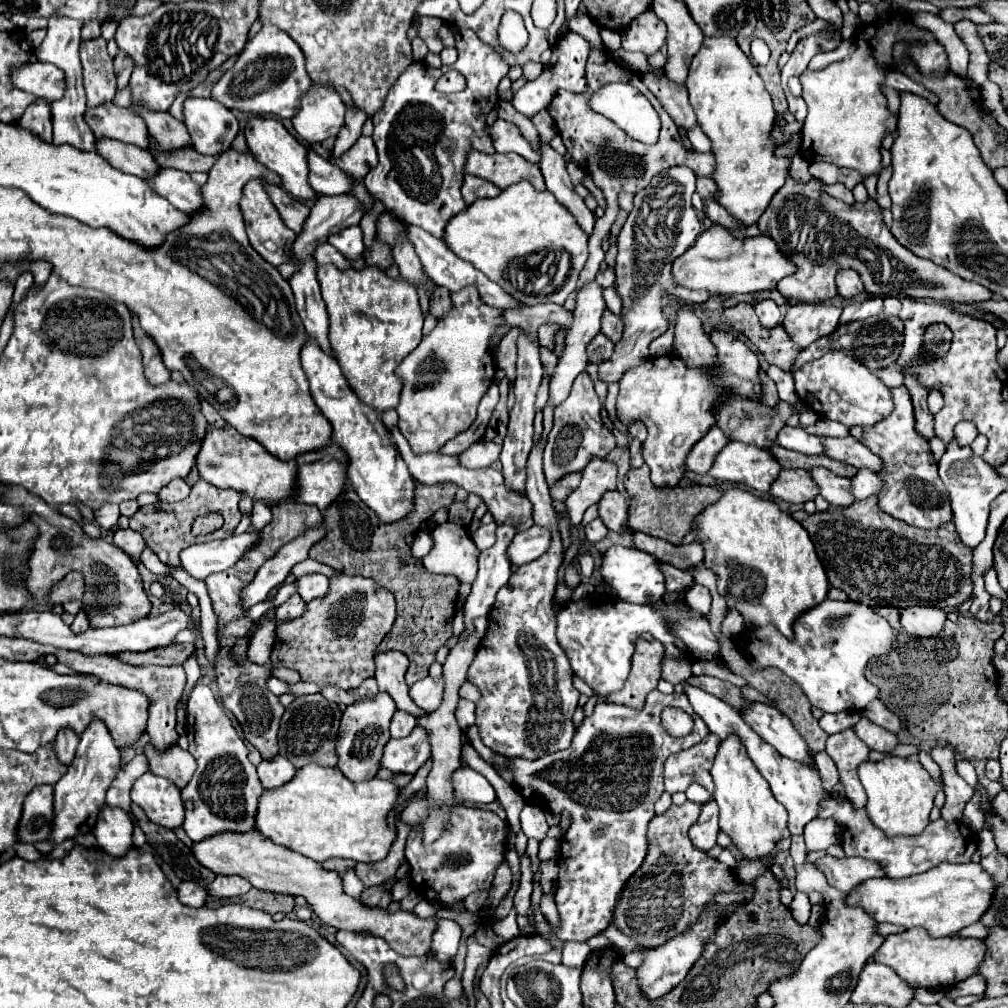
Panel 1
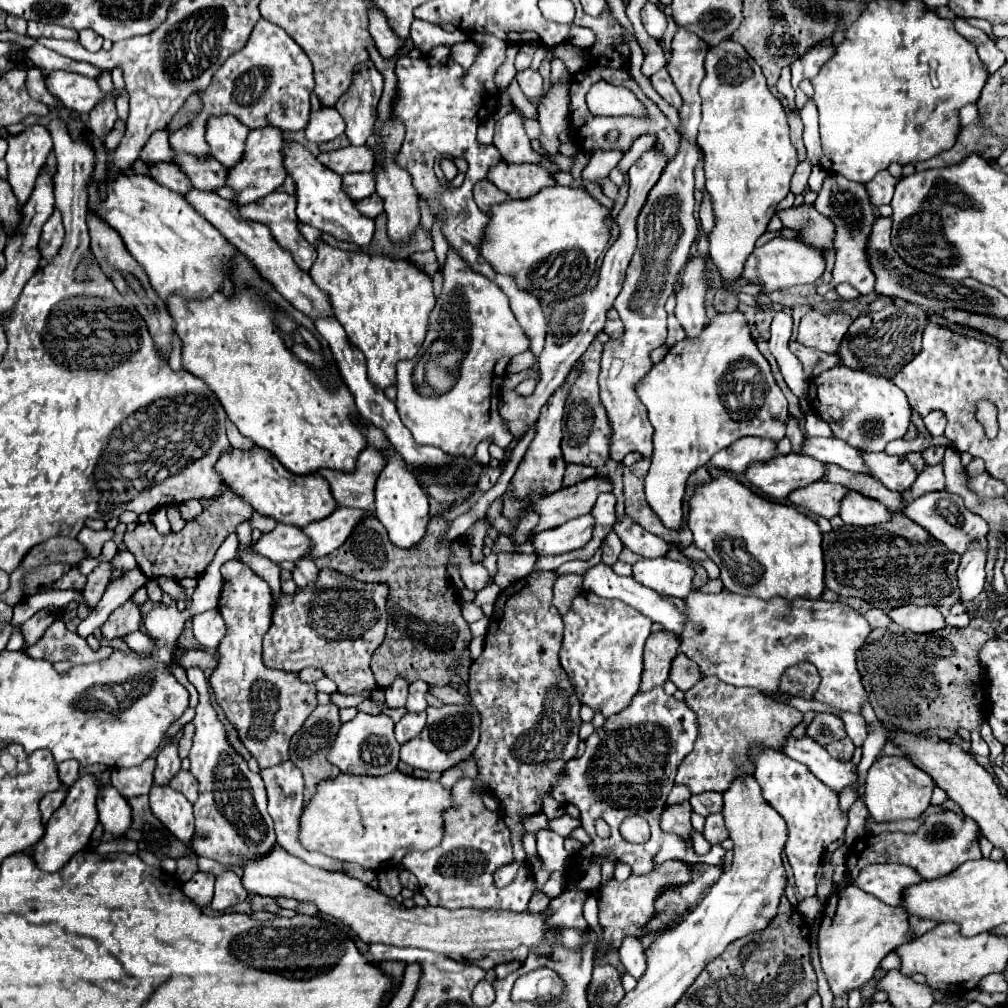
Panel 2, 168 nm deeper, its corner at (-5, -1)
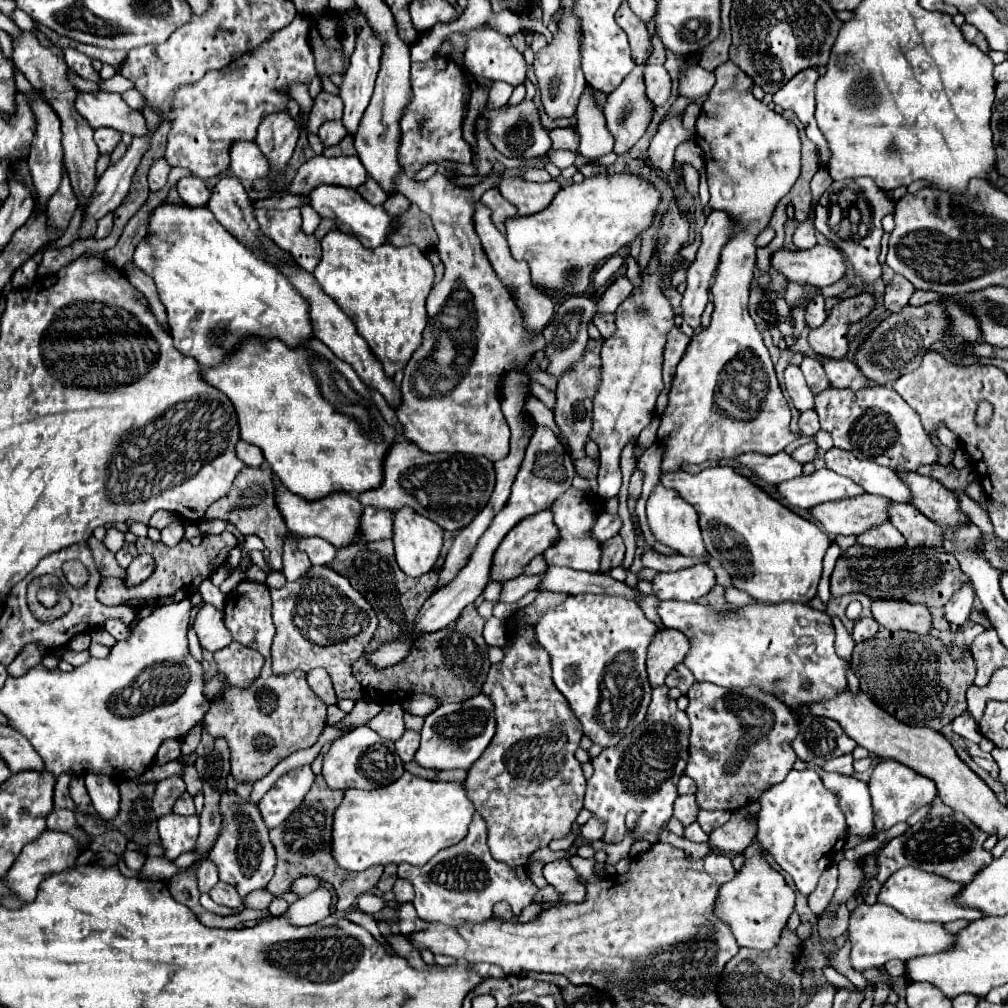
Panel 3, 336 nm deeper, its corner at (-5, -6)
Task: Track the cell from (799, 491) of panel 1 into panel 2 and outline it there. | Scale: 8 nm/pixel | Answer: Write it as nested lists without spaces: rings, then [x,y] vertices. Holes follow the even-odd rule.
[[[818,481],[804,489],[794,491],[788,499],[804,509],[810,509],[814,515],[832,519],[840,511],[840,501],[848,495],[850,489],[842,485],[834,485],[830,481]]]

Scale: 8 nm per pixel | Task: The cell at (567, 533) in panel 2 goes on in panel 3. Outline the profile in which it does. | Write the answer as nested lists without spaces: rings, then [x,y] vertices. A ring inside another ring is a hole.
[[[602,512],[602,514],[598,516],[598,520],[594,522],[594,526],[590,528],[588,534],[590,534],[594,540],[604,542],[604,540],[612,538],[614,534],[618,534],[618,530],[620,530],[620,518]]]

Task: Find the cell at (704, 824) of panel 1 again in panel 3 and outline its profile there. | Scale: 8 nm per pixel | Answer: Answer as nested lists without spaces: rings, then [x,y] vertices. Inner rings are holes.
[[[732,814],[732,818],[710,832],[708,842],[722,850],[722,852],[732,852],[732,854],[740,854],[756,836],[756,826],[750,824],[746,818]]]

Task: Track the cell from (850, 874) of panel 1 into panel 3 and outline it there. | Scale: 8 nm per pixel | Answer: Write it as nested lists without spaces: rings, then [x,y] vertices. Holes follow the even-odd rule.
[[[900,868],[896,870],[880,888],[878,892],[878,902],[892,906],[894,910],[898,910],[900,914],[904,914],[906,918],[912,920],[932,920],[932,922],[952,922],[958,918],[964,920],[976,920],[982,914],[978,910],[968,910],[968,908],[960,908],[960,906],[952,906],[952,902],[948,902],[948,898],[952,898],[952,894],[956,894],[956,890],[960,890],[962,884],[956,882],[948,882],[946,878],[940,878],[936,874],[924,872],[920,868]]]

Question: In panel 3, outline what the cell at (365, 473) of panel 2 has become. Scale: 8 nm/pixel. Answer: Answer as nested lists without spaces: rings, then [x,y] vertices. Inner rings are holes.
[[[396,442],[384,456],[382,464],[382,484],[378,488],[366,490],[358,494],[358,500],[362,506],[374,506],[374,508],[386,508],[396,510],[396,506],[412,506],[416,512],[424,514],[426,518],[432,518],[438,526],[444,530],[460,530],[472,522],[472,518],[486,506],[492,486],[494,486],[494,466],[484,456],[472,456],[472,454],[424,454],[418,446],[412,442]]]

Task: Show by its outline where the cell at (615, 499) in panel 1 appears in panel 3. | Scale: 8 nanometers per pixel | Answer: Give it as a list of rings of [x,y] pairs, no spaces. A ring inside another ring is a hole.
[[[650,546],[642,552],[642,564],[646,568],[656,570],[656,572],[676,572],[676,570],[682,570],[682,568],[688,568],[688,566],[700,564],[700,562],[702,560],[692,560],[692,558],[686,558],[686,556],[680,556],[680,554],[664,556]]]

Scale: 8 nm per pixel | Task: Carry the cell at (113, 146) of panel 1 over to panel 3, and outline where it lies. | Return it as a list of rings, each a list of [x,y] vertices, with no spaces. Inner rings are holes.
[[[196,176],[180,178],[176,184],[176,190],[188,206],[206,206],[208,194],[210,194],[210,188],[204,184],[204,180],[200,180]]]

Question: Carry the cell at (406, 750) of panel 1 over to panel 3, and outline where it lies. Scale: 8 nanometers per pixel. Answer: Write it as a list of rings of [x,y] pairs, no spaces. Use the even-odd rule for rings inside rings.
[[[482,694],[458,704],[442,704],[430,716],[426,716],[424,728],[420,732],[422,734],[420,748],[414,754],[414,760],[422,768],[432,770],[454,770],[454,768],[468,770],[486,750],[488,742],[492,740],[494,728],[496,728],[494,706]]]

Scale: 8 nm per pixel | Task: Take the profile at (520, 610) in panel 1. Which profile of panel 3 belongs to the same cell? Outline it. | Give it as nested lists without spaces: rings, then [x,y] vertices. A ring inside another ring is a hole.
[[[520,616],[516,620],[510,618],[508,640],[510,642],[502,646],[504,658],[490,666],[482,686],[482,694],[494,704],[496,734],[488,750],[484,750],[484,754],[470,766],[464,780],[464,790],[476,804],[476,810],[480,810],[488,822],[488,846],[492,856],[510,866],[520,866],[528,862],[528,856],[534,850],[548,846],[548,842],[554,838],[568,836],[572,822],[582,810],[586,778],[574,752],[580,746],[584,732],[580,722],[576,722],[576,714],[572,714],[572,708],[552,682],[550,656],[536,642],[534,626],[526,624]]]

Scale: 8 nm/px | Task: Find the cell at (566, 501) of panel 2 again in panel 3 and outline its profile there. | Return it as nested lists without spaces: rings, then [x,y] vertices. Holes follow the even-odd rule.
[[[550,508],[532,514],[528,518],[524,518],[522,522],[518,522],[502,540],[502,544],[498,546],[496,554],[494,554],[494,564],[492,564],[492,572],[490,578],[498,580],[498,582],[506,582],[512,580],[516,576],[522,574],[522,568],[538,554],[542,554],[548,546],[552,546],[558,538],[558,526],[554,524],[554,514]]]

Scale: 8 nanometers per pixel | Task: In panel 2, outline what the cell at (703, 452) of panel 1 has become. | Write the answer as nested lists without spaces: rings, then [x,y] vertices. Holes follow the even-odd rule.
[[[742,437],[736,443],[732,443],[728,449],[718,451],[710,463],[732,473],[746,473],[748,465],[754,461],[770,461],[776,457],[776,443],[760,437]]]

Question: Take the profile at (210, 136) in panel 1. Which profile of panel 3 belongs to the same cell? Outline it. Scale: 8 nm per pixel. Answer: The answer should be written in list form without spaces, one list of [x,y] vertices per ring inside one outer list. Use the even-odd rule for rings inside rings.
[[[236,140],[230,146],[228,172],[238,180],[260,180],[268,174],[268,162],[254,142]]]

